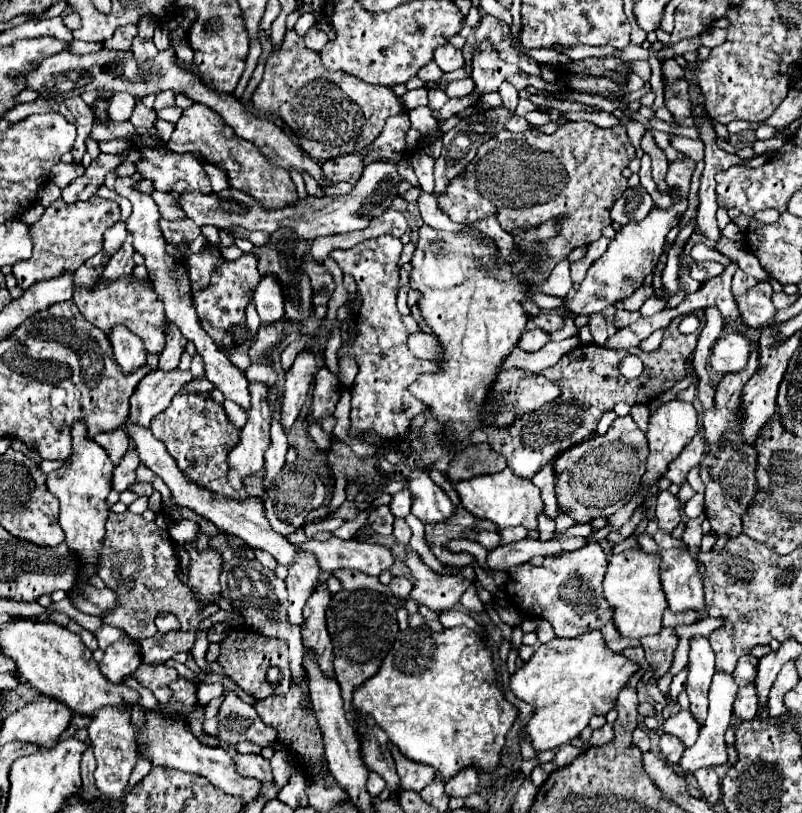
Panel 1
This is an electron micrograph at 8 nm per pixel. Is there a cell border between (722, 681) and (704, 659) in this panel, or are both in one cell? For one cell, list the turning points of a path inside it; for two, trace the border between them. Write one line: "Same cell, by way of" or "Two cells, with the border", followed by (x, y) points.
Two cells, with the border (700, 727), (703, 727), (706, 722), (706, 717), (708, 714), (708, 695), (712, 684), (712, 679), (716, 671)

